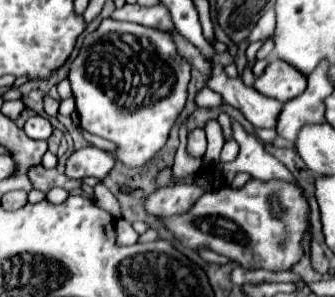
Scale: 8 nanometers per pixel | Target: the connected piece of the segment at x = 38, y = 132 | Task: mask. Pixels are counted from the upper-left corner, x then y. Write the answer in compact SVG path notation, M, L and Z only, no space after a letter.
M35 114L35 116L31 116L31 118L25 122L23 130L25 130L25 134L27 134L29 138L33 138L33 140L47 140L47 138L51 136L51 132L53 132L53 126L51 126L51 122L49 122L47 118Z

